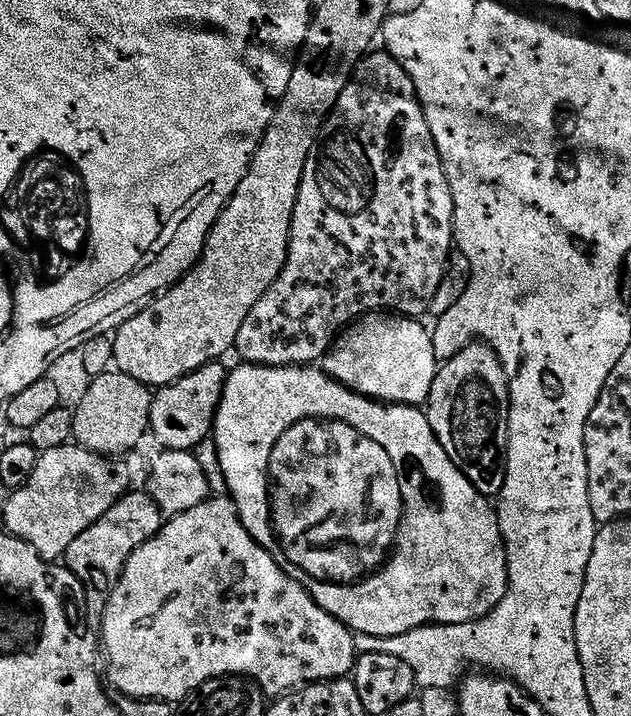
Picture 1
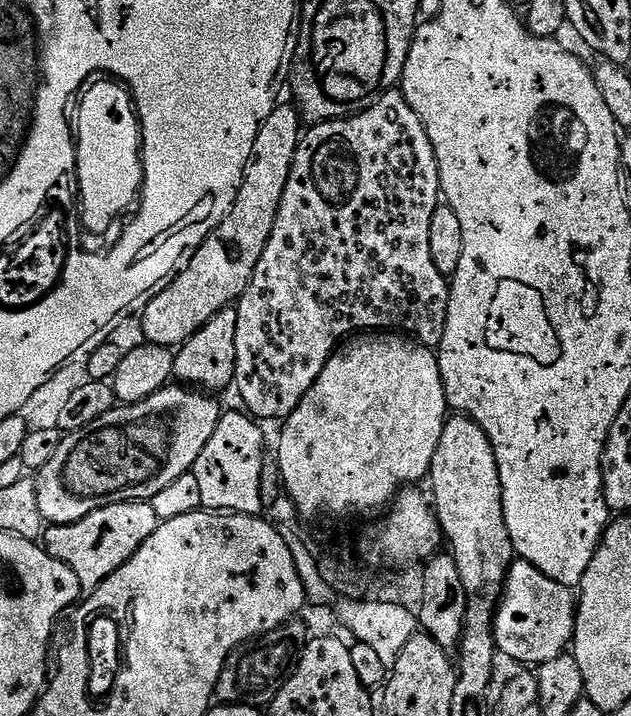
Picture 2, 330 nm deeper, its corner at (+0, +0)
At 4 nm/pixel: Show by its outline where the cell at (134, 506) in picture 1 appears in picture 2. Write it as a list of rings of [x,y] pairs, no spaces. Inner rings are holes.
[[[127,500],[125,504],[111,504],[94,510],[73,524],[51,525],[43,533],[42,547],[74,570],[81,589],[94,590],[144,545],[146,538],[154,534],[157,523],[151,503]]]

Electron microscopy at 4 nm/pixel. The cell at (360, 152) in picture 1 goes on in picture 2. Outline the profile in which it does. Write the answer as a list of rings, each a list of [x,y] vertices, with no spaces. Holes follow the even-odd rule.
[[[403,91],[386,92],[375,104],[371,104],[365,112],[359,112],[357,116],[345,116],[342,120],[328,120],[325,124],[314,124],[303,133],[292,163],[290,178],[286,182],[286,190],[282,194],[282,202],[278,210],[278,218],[274,222],[274,230],[270,234],[270,242],[266,242],[266,250],[262,250],[262,258],[236,308],[238,334],[236,335],[234,388],[240,391],[240,396],[244,399],[243,407],[257,421],[287,420],[289,414],[302,402],[306,390],[314,386],[318,374],[322,374],[326,362],[332,357],[341,341],[361,330],[399,330],[430,349],[439,349],[442,334],[446,330],[450,284],[445,276],[438,272],[431,258],[430,224],[441,200],[440,171],[434,146],[418,114],[414,114],[414,110],[406,102]]]

